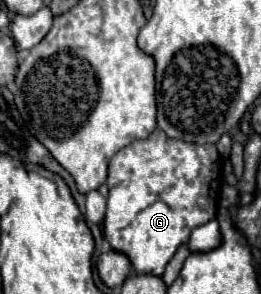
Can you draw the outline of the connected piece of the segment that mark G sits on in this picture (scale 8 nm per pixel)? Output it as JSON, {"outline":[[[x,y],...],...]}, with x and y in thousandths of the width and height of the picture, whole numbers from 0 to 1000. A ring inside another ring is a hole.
{"outline":[[[594,439],[563,473],[533,473],[471,500],[425,541],[395,793],[441,854],[464,854],[502,881],[525,929],[625,935],[632,901],[678,840],[724,820],[732,786],[831,731],[831,684],[816,650],[839,643],[839,548],[847,534],[831,493],[716,493],[716,480],[655,480],[655,466],[640,466],[617,439]]]}

